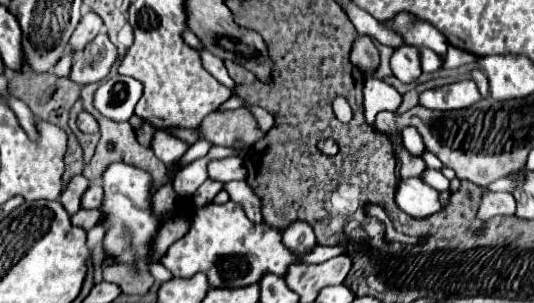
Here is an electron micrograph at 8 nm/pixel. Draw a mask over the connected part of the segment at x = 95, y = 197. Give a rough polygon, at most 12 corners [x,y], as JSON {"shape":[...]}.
{"shape":[[91,185],[85,191],[83,209],[103,207],[103,187]]}

